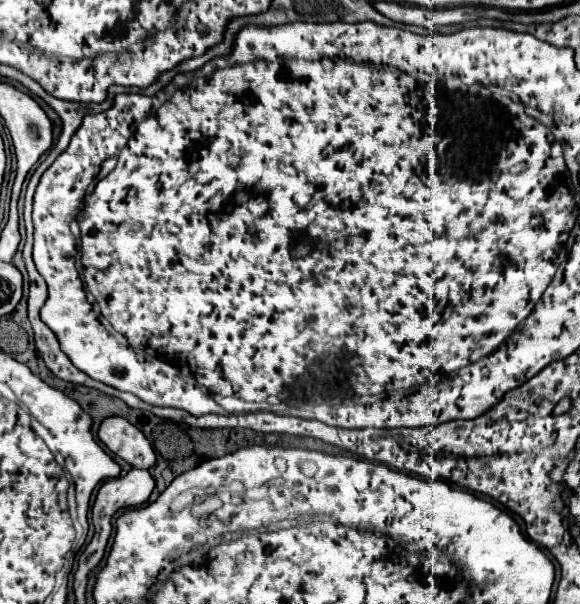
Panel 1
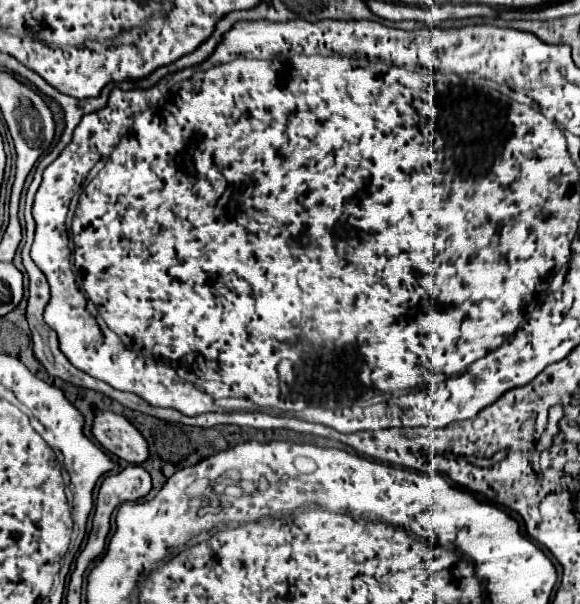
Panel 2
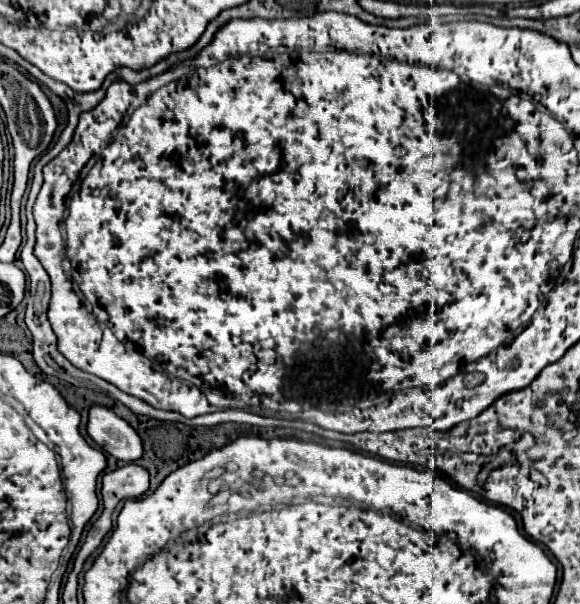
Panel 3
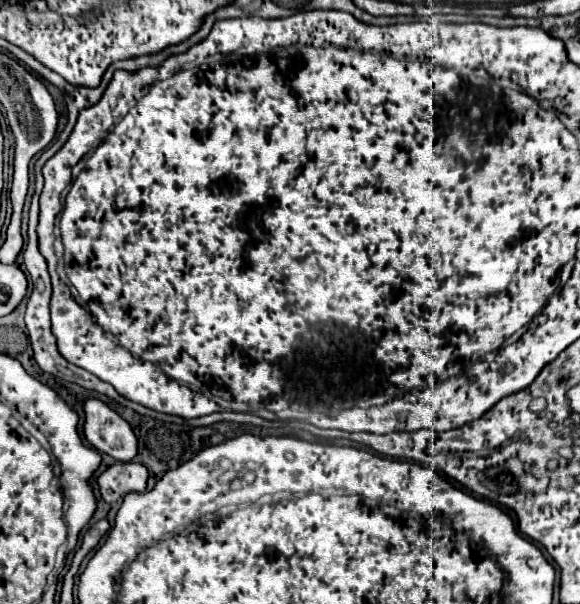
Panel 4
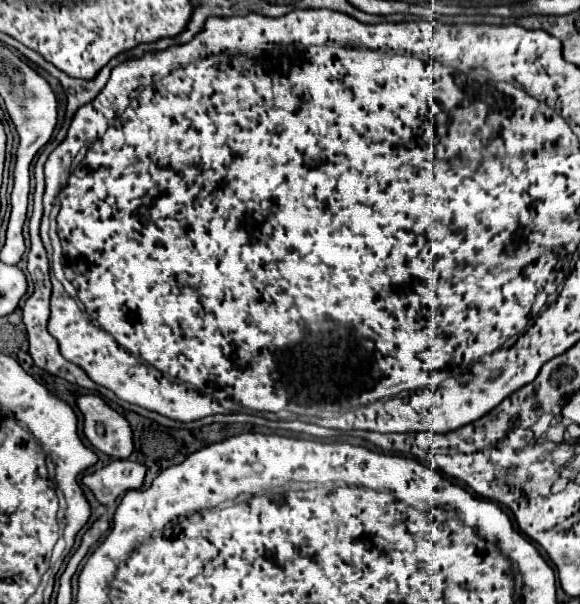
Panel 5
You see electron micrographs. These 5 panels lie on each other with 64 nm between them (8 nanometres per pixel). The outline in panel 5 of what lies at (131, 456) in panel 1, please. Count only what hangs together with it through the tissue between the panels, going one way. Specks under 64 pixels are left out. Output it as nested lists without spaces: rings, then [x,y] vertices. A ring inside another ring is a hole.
[[[96,394],[78,396],[76,406],[86,418],[86,438],[94,448],[112,458],[128,458],[132,454],[132,430],[124,416]]]

